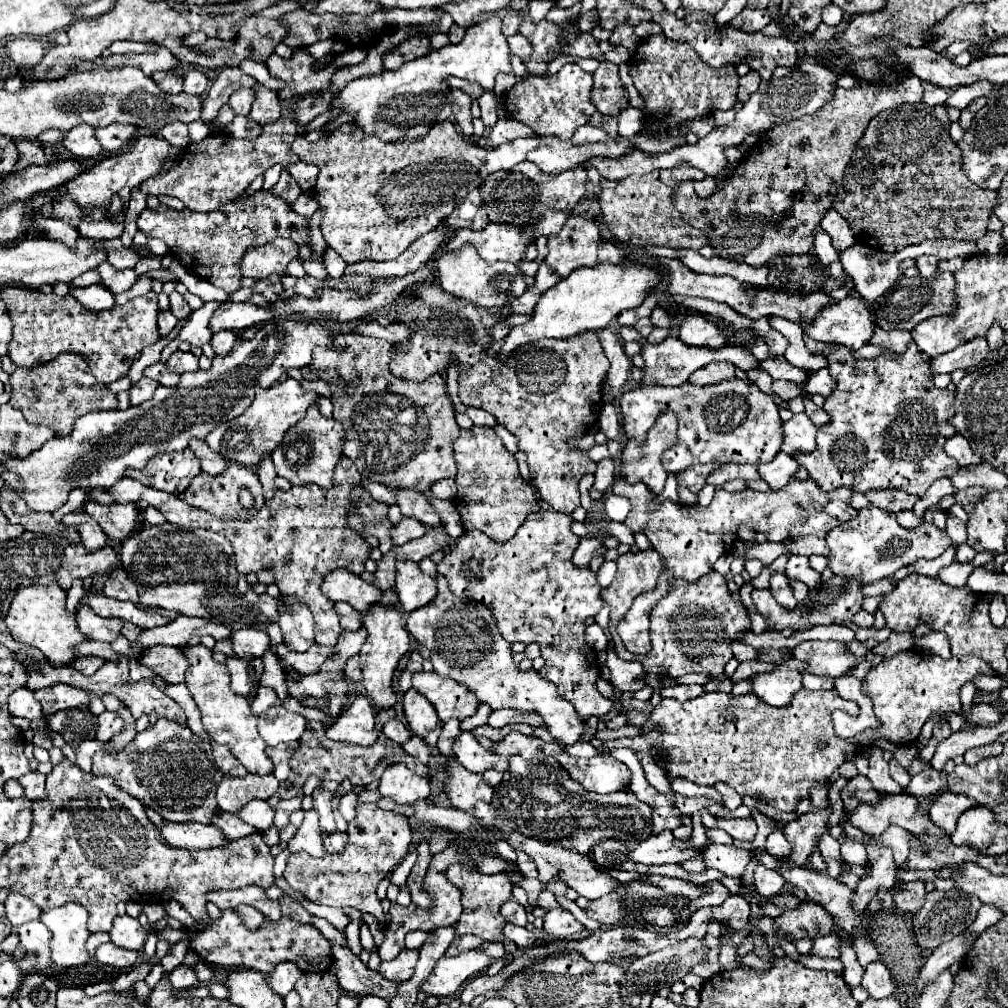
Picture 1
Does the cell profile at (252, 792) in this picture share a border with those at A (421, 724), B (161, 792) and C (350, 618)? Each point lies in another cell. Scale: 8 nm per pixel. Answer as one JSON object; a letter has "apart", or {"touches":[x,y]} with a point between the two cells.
{"A":"apart","B":{"touches":[215,793]},"C":"apart"}

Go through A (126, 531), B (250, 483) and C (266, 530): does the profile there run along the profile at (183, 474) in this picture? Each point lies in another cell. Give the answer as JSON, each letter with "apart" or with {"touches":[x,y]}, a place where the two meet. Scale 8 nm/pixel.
{"A":"apart","B":{"touches":[189,484]},"C":{"touches":[152,486]}}

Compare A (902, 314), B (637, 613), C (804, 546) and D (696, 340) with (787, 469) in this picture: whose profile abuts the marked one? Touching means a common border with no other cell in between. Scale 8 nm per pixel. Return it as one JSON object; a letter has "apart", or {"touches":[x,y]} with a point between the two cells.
{"A":"apart","B":{"touches":[783,487]},"C":"apart","D":"apart"}

